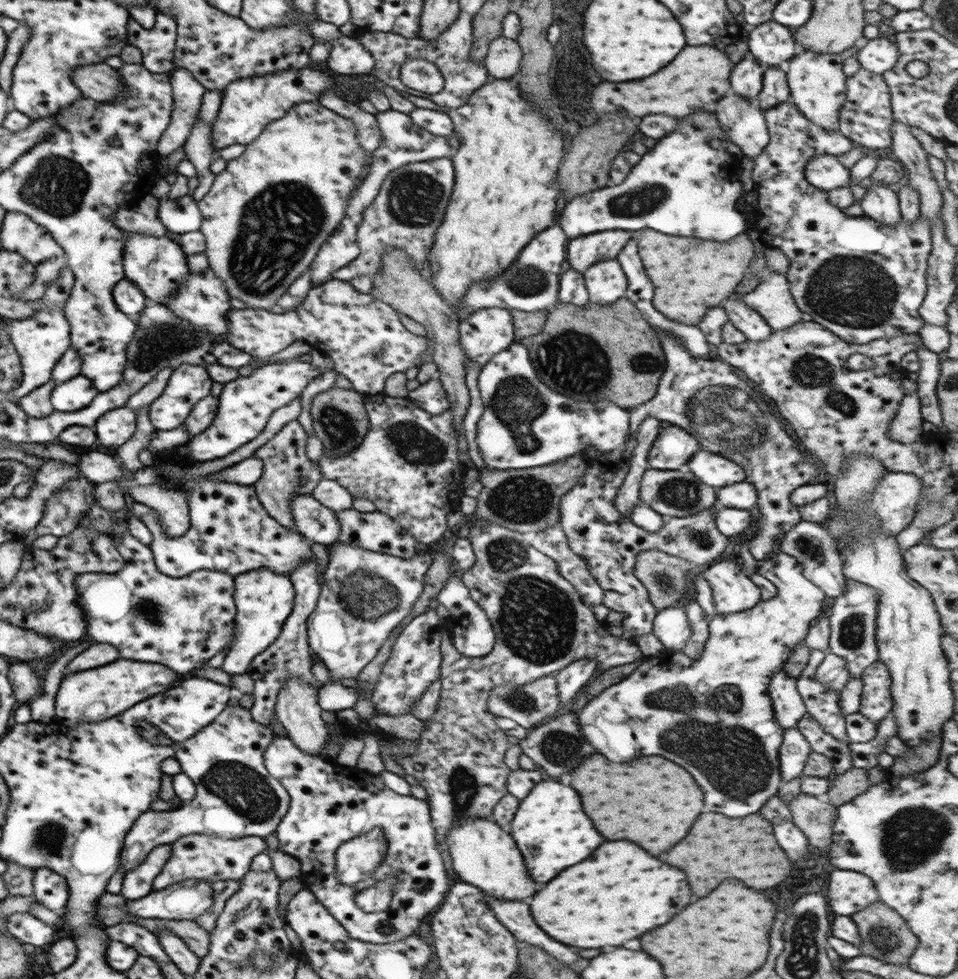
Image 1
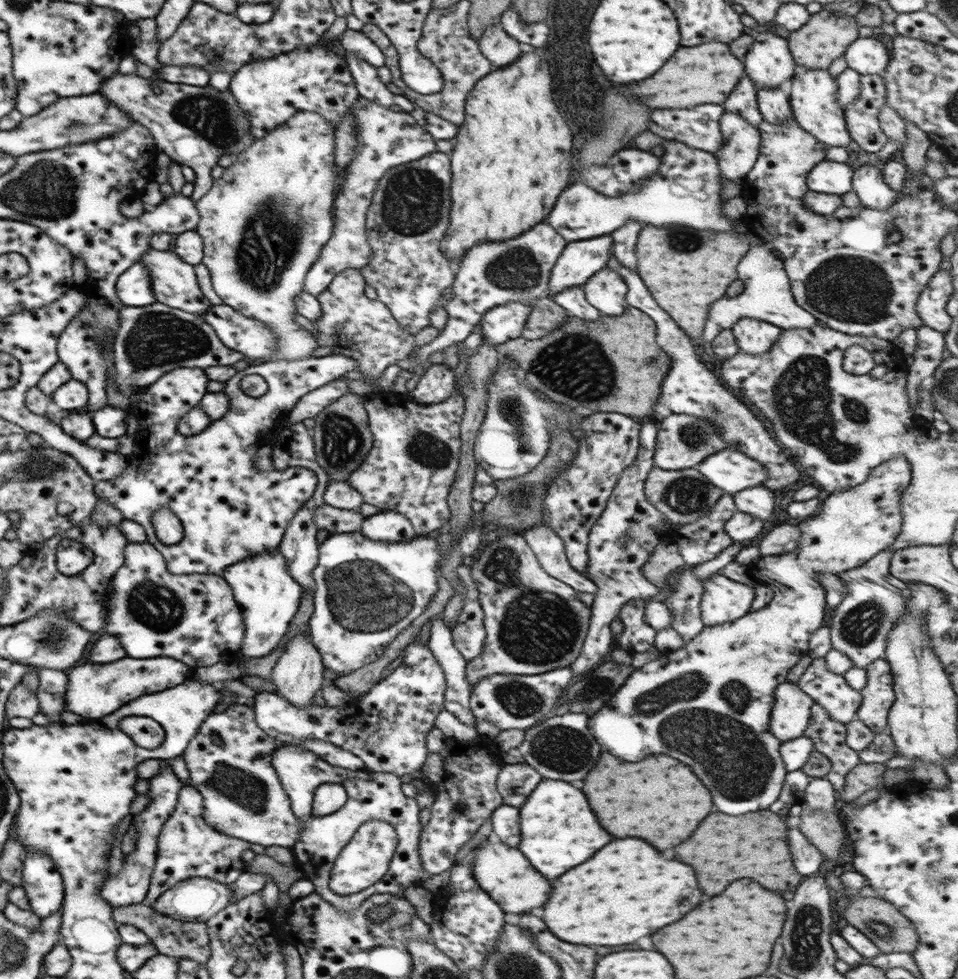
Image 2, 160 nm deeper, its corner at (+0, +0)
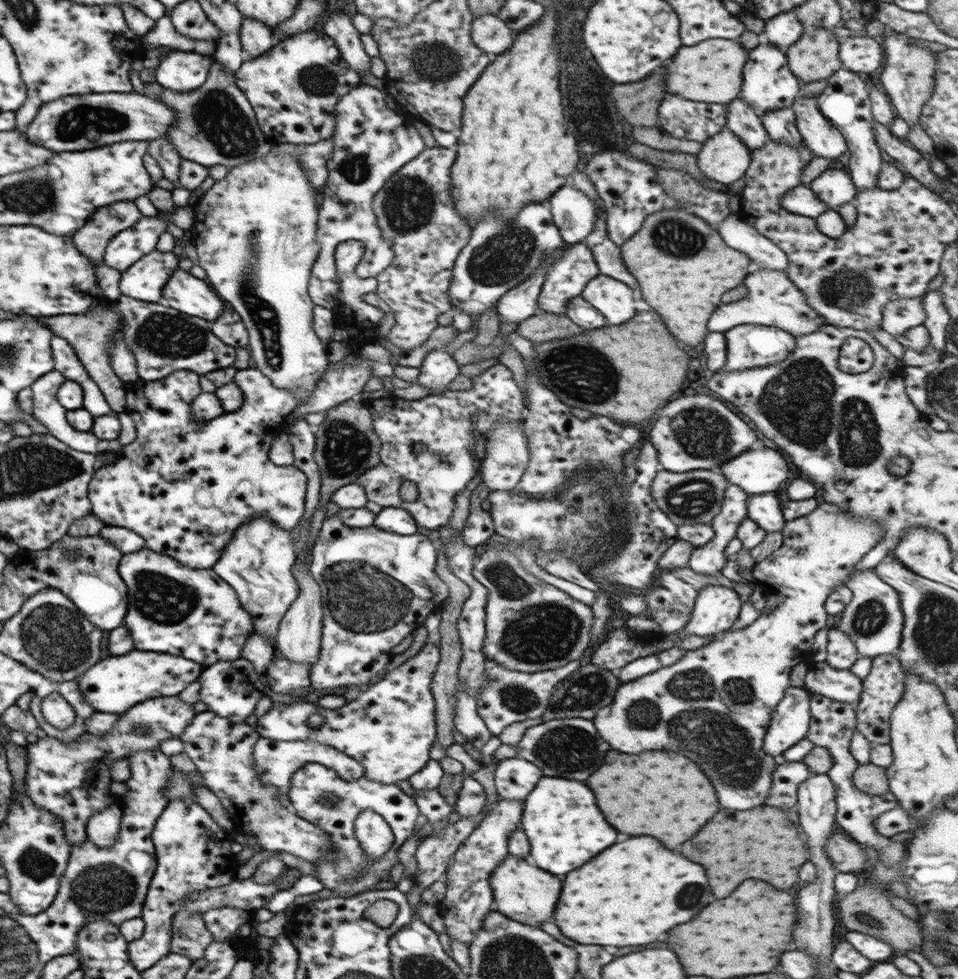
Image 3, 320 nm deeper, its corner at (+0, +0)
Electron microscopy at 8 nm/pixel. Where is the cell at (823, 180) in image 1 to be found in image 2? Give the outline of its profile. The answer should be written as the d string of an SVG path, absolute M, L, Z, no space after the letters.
M823 160L806 174L808 190L841 196L851 191L852 169L845 163Z

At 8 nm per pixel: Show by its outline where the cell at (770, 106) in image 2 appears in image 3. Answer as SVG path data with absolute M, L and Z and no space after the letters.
M791 107L765 111L759 118L770 140L782 142L793 148L800 145L800 134L796 129L796 120Z

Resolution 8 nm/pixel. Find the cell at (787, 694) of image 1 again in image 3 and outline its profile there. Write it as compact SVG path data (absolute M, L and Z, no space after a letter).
M789 687L772 712L763 737L763 752L781 760L780 754L807 733L810 719L809 695L805 688Z

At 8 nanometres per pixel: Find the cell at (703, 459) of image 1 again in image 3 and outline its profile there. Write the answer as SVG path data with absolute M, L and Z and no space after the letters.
M763 446L752 447L715 470L727 484L737 486L748 495L774 493L789 474L783 456L777 452Z

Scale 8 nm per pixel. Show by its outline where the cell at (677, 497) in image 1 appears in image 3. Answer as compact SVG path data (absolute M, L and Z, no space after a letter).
M662 470L649 485L649 493L659 511L676 527L682 525L709 525L719 513L728 486L725 478L717 470L695 470L673 473Z

